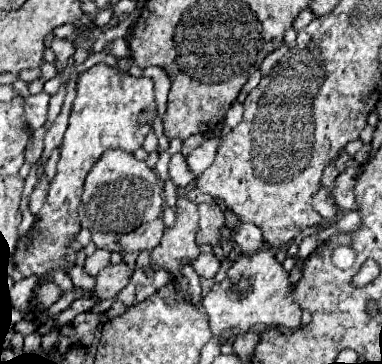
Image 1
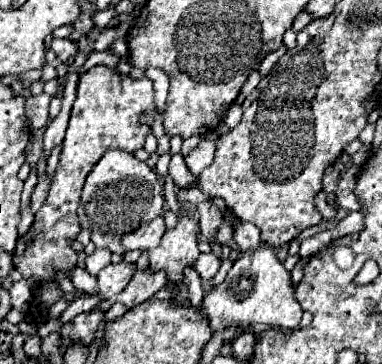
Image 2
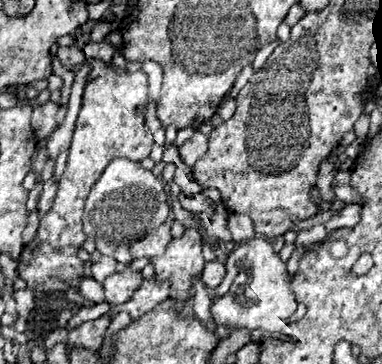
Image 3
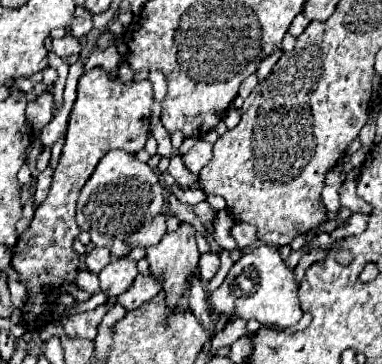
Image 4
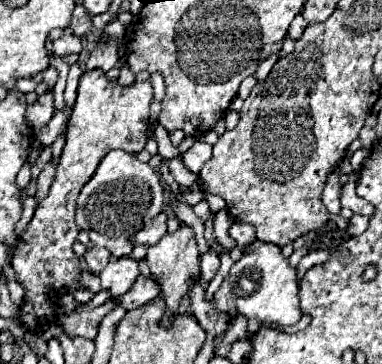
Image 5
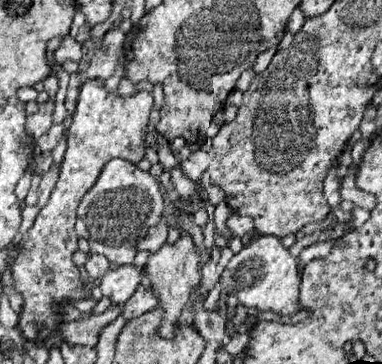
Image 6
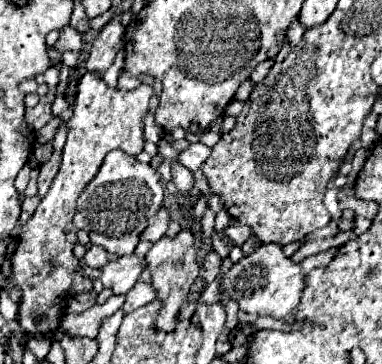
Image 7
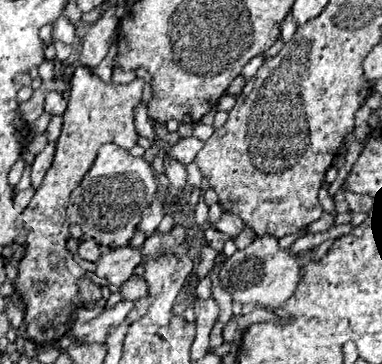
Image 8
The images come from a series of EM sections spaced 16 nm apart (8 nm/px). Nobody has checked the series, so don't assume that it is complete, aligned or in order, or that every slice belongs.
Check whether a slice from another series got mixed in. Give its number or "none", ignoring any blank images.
none

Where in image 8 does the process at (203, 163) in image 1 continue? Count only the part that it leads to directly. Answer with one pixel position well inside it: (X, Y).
(185, 151)

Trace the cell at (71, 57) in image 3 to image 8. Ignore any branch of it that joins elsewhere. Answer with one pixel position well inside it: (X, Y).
(63, 30)

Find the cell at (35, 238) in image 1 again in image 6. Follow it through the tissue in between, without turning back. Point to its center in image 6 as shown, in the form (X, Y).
(105, 126)

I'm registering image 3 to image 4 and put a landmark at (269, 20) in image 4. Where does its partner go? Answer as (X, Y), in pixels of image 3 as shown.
(264, 12)

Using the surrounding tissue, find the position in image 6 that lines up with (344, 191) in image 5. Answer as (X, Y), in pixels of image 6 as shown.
(344, 183)

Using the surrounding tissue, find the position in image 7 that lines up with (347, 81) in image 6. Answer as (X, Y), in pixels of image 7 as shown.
(347, 89)

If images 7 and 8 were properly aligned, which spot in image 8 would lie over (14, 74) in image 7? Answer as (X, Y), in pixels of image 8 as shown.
(7, 67)

